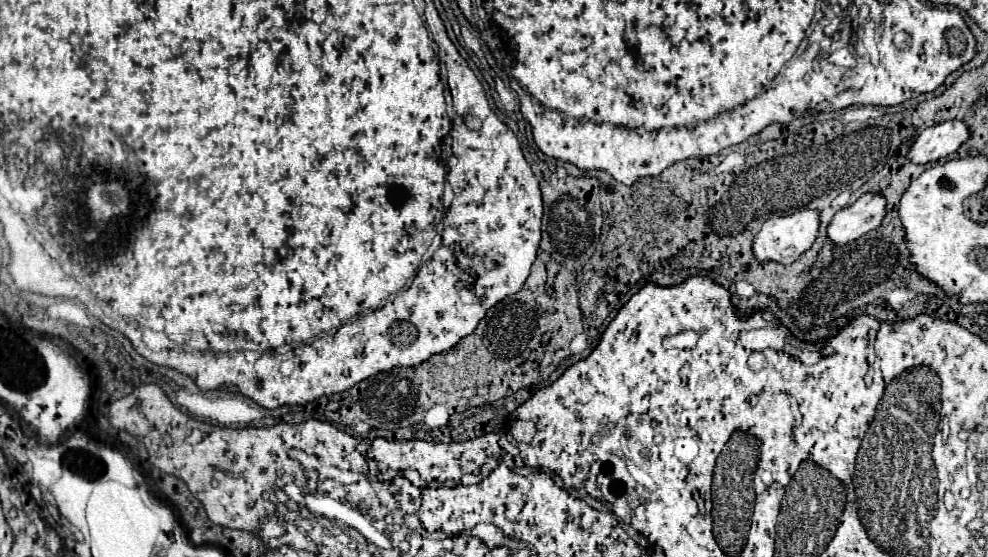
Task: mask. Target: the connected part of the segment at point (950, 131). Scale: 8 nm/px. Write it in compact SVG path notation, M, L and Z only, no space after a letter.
M948 120L926 128L912 144L908 158L916 164L936 162L954 154L970 138L970 128L962 120Z

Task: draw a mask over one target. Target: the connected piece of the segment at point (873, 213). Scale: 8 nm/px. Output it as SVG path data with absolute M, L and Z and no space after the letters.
M864 194L854 204L836 212L832 224L828 226L830 242L844 246L860 236L876 230L886 214L886 198L882 194Z

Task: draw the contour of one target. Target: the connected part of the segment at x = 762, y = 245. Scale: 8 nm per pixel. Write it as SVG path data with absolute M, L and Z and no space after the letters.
M800 210L790 216L774 216L764 222L762 230L754 238L754 256L762 260L772 260L780 264L792 264L796 262L812 244L816 242L818 236L818 226L820 226L820 212L816 210Z

